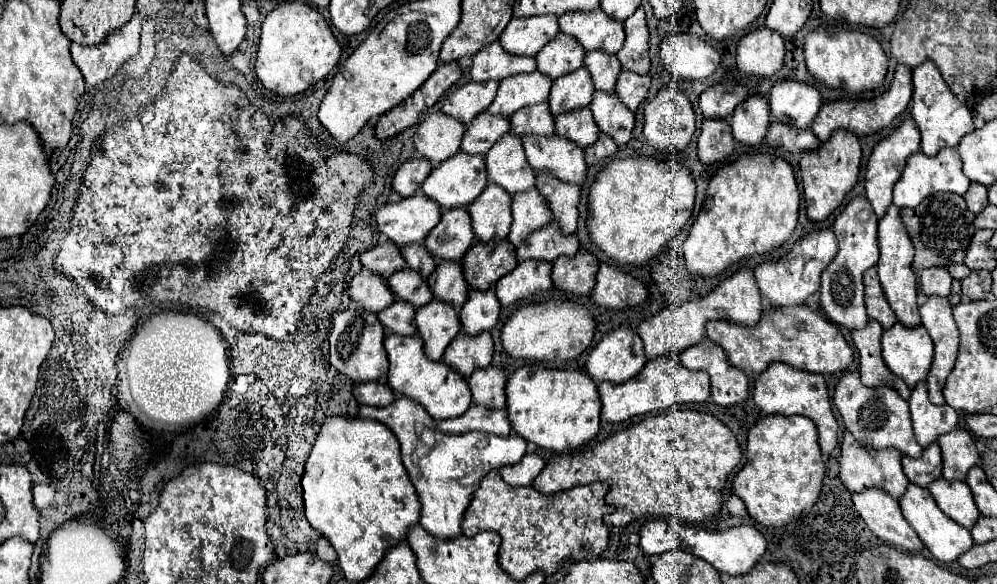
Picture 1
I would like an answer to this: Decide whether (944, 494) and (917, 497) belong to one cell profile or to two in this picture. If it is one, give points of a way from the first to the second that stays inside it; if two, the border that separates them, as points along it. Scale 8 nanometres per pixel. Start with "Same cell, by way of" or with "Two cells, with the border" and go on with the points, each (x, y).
Two cells, with the border (928, 487), (939, 508), (949, 518), (957, 522), (959, 526), (963, 526), (963, 528), (970, 531)

